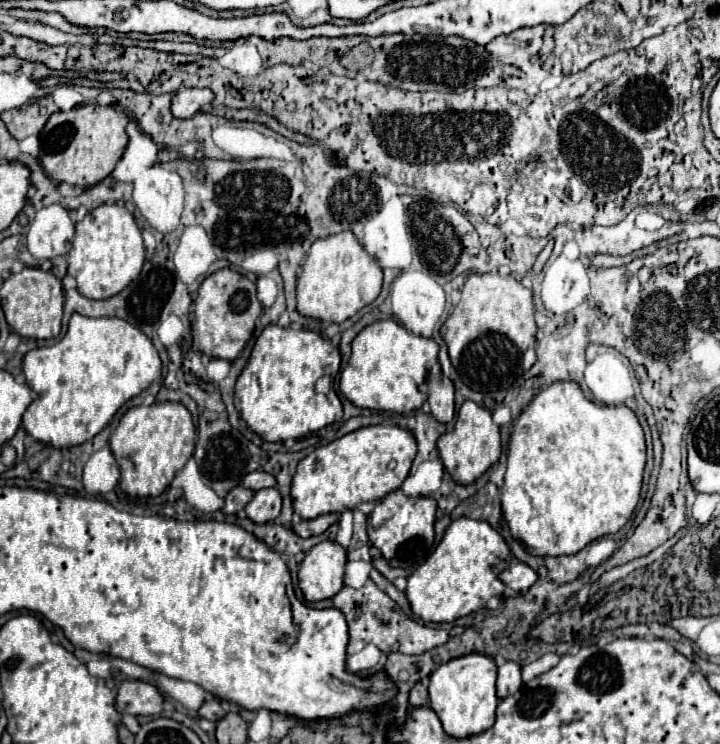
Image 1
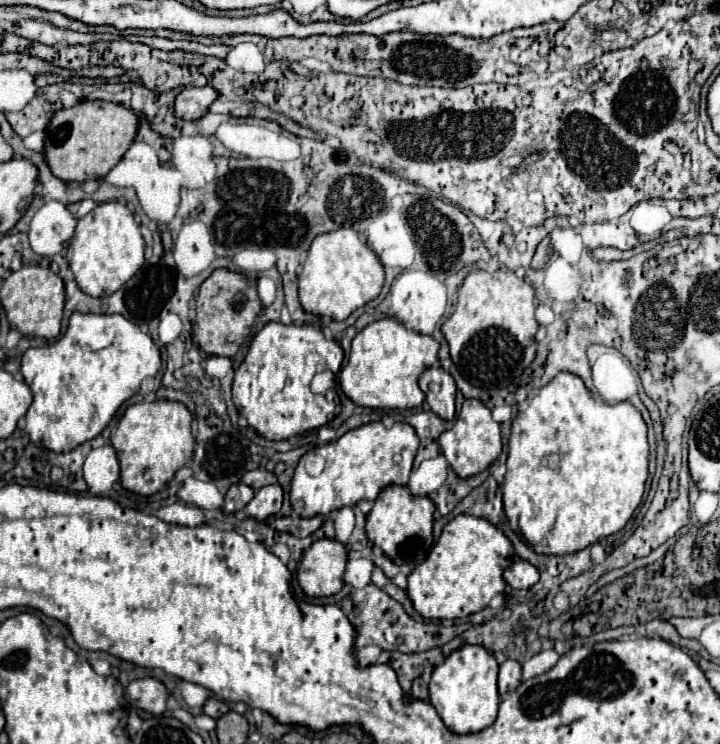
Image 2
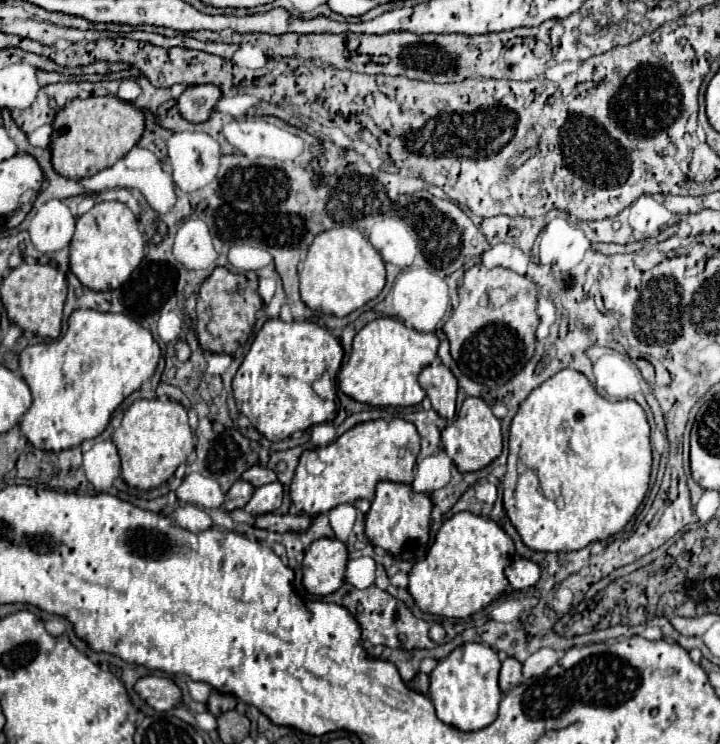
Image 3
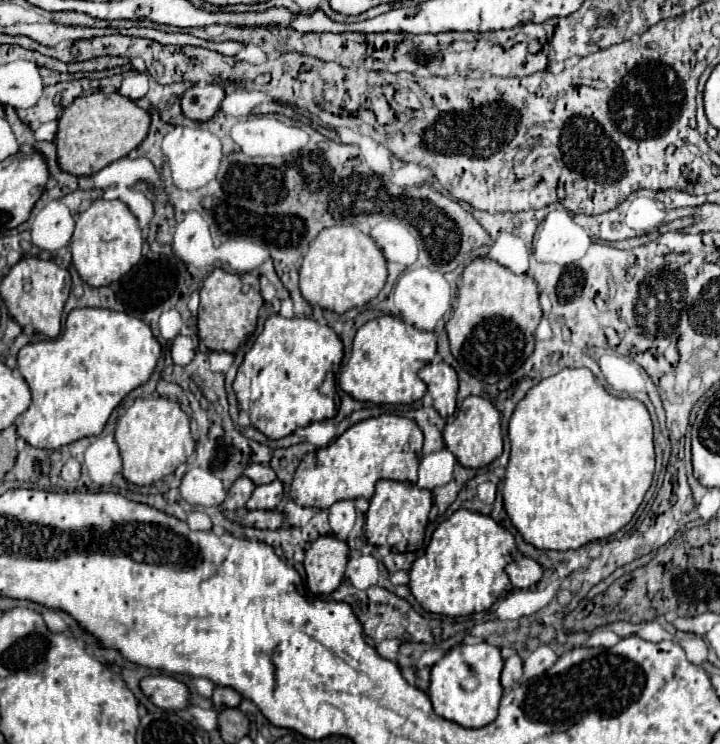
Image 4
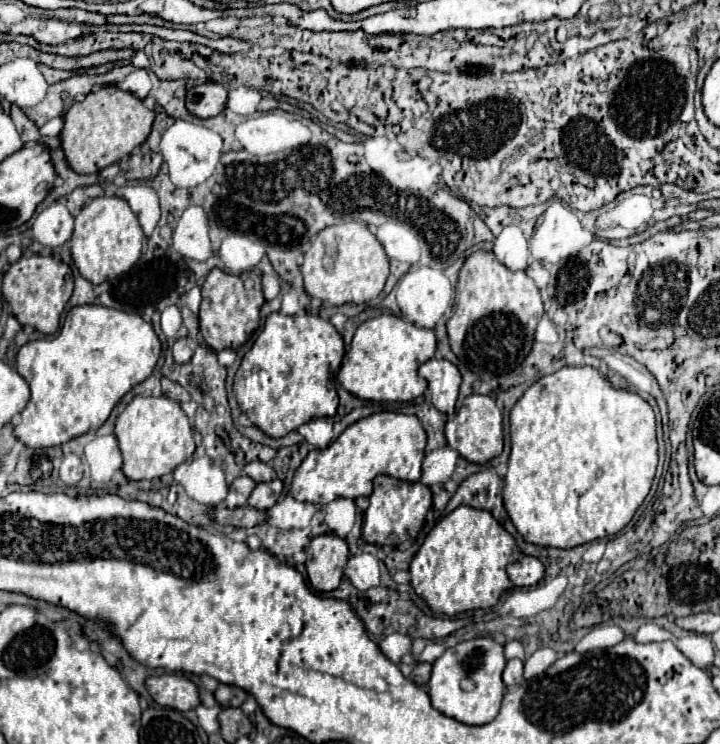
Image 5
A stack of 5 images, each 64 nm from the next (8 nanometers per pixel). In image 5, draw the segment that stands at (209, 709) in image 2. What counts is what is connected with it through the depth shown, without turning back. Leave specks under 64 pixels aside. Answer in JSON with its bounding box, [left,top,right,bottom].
[214,684,246,708]

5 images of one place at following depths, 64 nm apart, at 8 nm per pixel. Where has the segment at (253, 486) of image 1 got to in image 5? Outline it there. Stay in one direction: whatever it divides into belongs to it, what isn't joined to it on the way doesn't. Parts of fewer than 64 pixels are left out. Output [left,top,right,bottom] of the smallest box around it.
[244,462,276,482]

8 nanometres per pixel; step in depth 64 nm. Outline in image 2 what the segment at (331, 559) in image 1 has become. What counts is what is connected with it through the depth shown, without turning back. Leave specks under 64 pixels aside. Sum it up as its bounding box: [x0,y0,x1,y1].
[298,540,348,598]

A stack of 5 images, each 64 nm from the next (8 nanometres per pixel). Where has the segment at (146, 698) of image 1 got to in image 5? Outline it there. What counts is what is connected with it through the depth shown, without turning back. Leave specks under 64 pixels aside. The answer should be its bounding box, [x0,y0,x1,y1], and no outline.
[144,674,200,710]

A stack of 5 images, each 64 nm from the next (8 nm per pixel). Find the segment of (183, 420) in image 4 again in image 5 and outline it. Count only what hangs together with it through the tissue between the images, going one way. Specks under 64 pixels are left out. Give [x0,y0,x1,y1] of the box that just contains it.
[116,396,194,480]

